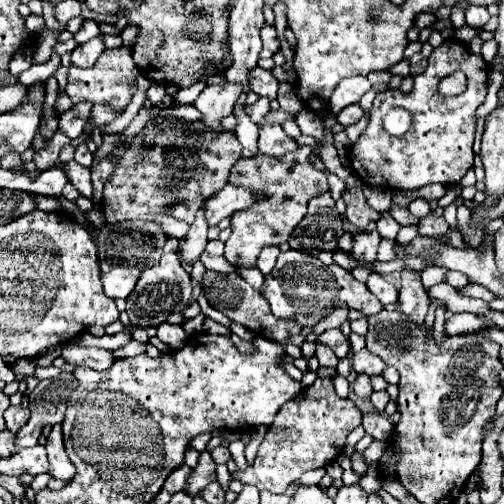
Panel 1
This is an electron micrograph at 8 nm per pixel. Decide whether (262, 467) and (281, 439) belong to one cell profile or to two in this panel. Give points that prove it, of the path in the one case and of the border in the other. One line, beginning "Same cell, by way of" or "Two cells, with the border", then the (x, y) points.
Same cell, by way of (275, 470)

